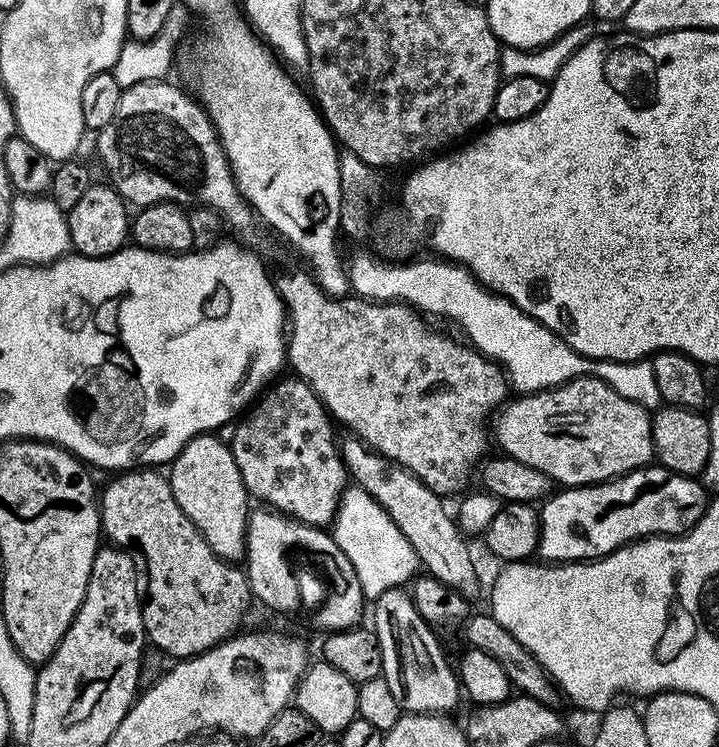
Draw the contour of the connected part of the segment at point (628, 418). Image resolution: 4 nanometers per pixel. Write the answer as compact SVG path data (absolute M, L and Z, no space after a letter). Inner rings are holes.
M579 376L556 388L515 398L495 413L495 443L496 440L500 443L499 451L503 455L526 462L534 470L542 470L557 485L603 484L605 480L615 480L653 463L649 409L644 409L639 400L622 398L605 380Z

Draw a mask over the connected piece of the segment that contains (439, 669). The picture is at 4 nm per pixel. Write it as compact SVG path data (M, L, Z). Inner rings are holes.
M403 587L386 590L375 597L376 609L371 609L370 620L380 648L380 672L390 686L401 709L408 714L448 714L462 700L462 685L455 667L448 665L444 648L435 636L433 625L418 614L416 603Z

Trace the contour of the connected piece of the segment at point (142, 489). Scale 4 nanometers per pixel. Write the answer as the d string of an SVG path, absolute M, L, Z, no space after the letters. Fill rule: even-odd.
M148 466L143 470L124 470L113 476L116 477L102 488L98 496L100 527L109 545L125 550L133 548L143 575L144 572L148 575L142 580L140 606L147 643L182 661L190 656L201 656L203 652L232 639L237 635L239 628L236 627L243 622L252 600L243 567L218 558L218 554L210 550L198 526L194 526L194 522L182 514L182 506L174 502L174 490L163 471Z

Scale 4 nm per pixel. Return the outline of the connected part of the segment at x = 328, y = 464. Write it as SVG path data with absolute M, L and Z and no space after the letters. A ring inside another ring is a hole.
M277 379L247 409L243 419L231 429L233 432L230 447L234 454L234 462L238 462L242 482L248 487L249 497L256 499L257 496L269 509L293 516L304 524L328 526L336 519L340 497L344 495L350 477L344 466L344 459L340 457L338 439L336 440L335 434L332 433L333 417L305 380L291 379Z

